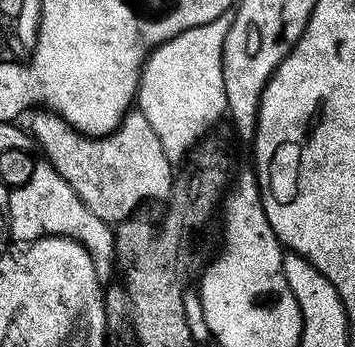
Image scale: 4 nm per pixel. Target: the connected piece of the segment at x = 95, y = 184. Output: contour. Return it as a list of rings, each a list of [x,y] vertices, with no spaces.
[[[129,112],[112,134],[93,138],[73,129],[60,114],[44,113],[43,126],[51,130],[52,159],[67,158],[65,177],[77,196],[102,222],[118,224],[130,218],[142,202],[165,200],[171,195],[173,164],[161,149],[157,132],[138,112]]]

